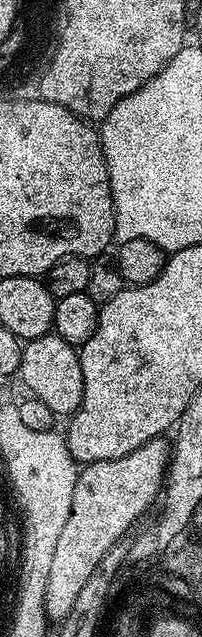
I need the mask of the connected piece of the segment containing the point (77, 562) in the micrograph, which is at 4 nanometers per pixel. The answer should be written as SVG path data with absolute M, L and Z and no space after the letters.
M163 438L150 440L133 454L125 454L125 458L93 462L79 468L73 506L61 530L61 538L57 538L53 563L49 565L49 582L45 586L48 621L66 620L73 610L73 602L77 602L85 582L89 582L89 574L97 570L101 558L124 539L123 535L146 514L147 507L160 499L169 465L169 444L165 441Z

